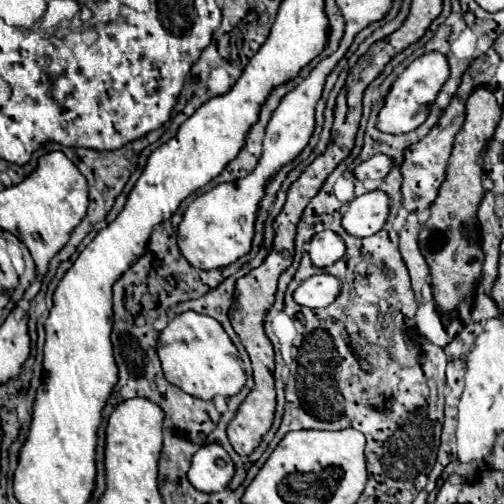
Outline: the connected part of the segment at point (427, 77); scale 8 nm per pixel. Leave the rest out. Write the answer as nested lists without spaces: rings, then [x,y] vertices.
[[[434,51],[434,53],[426,53],[418,59],[414,59],[406,67],[406,71],[394,81],[394,85],[386,97],[386,103],[380,109],[376,127],[384,133],[408,133],[408,131],[414,131],[416,127],[420,127],[426,121],[434,99],[438,97],[438,93],[444,87],[444,83],[448,81],[448,77],[450,77],[450,65],[448,65],[448,59],[444,53]]]

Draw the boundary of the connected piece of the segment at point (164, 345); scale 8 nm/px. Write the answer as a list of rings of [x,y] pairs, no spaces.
[[[186,311],[174,317],[160,333],[158,357],[162,361],[164,377],[196,399],[214,399],[216,395],[234,397],[246,383],[246,373],[242,369],[238,349],[222,325],[208,315]]]

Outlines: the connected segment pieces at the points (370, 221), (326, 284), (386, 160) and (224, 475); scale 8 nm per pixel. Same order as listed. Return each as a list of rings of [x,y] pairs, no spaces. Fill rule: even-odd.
[[[376,189],[364,193],[348,203],[348,209],[342,217],[342,227],[354,237],[368,237],[378,233],[390,213],[390,197]]]
[[[320,273],[306,279],[296,291],[294,299],[304,307],[328,307],[340,293],[340,279],[330,273]]]
[[[380,153],[380,155],[374,155],[368,161],[360,163],[354,173],[356,173],[356,177],[360,181],[366,181],[366,179],[380,181],[380,179],[384,179],[390,173],[390,169],[392,169],[392,157]]]
[[[208,443],[200,447],[188,471],[190,483],[202,493],[222,491],[232,477],[234,477],[234,463],[218,443]]]

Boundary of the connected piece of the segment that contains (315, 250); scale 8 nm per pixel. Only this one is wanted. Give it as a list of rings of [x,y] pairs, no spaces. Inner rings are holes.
[[[322,231],[322,233],[316,233],[316,237],[312,237],[308,253],[316,267],[326,269],[346,253],[346,245],[340,239],[340,235],[336,235],[334,231]]]

